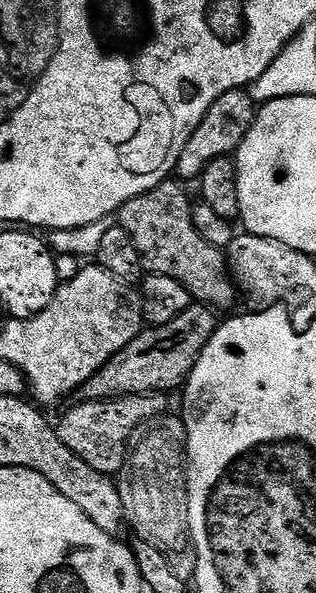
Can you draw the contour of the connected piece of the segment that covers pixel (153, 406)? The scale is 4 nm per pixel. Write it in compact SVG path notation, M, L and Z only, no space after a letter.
M135 395L125 399L93 403L80 401L77 402L77 407L70 408L61 417L56 432L62 445L66 445L66 449L82 457L82 461L86 461L90 469L98 469L98 473L116 477L128 458L128 442L134 429L138 429L138 425L154 418L155 415L165 414L164 401L164 395Z

